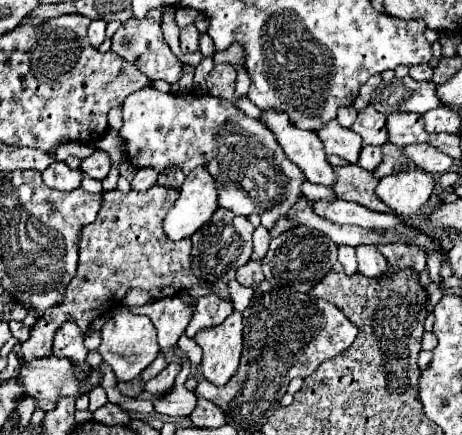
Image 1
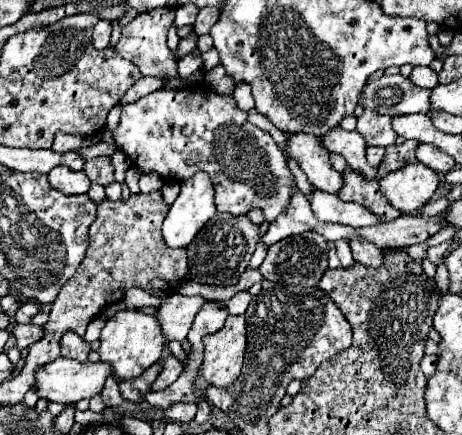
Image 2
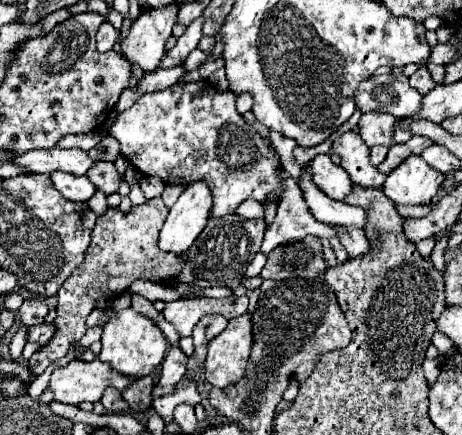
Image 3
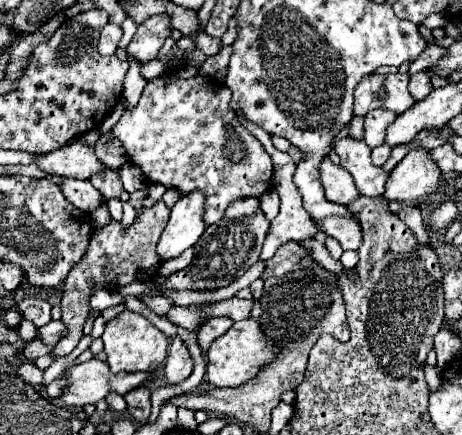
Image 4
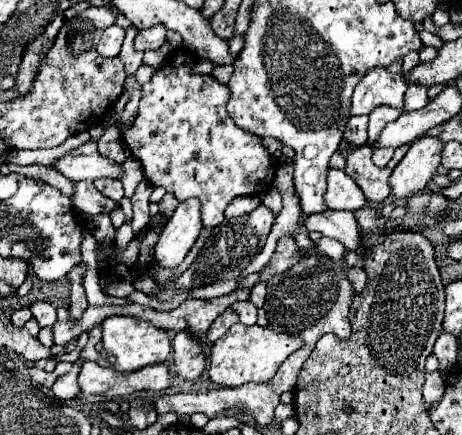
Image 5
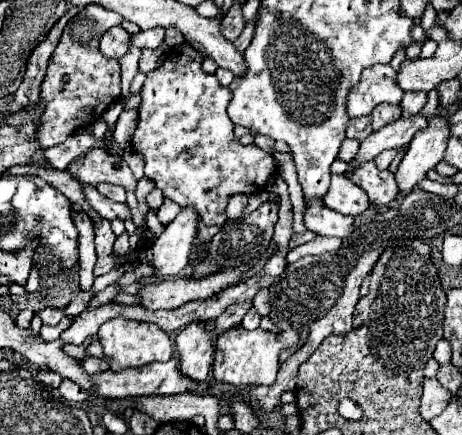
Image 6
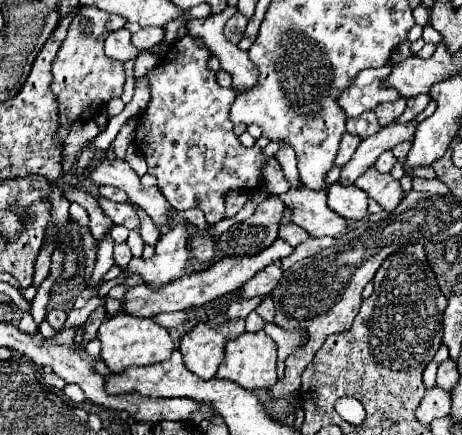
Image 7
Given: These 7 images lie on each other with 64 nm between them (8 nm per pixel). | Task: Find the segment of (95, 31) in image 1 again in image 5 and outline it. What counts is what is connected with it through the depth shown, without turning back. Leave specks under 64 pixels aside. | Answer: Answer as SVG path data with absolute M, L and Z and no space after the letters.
M112 26L112 28L106 28L100 42L98 42L98 52L100 56L106 56L106 58L114 58L120 54L120 48L122 48L122 42L124 42L124 36L126 36L126 30L120 28L120 26Z

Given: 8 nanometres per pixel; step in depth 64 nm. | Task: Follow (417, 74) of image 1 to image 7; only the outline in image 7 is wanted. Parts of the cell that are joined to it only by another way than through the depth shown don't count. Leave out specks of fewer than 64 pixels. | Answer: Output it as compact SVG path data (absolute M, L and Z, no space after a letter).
M420 94L416 98L410 98L408 100L408 108L404 110L404 114L400 118L396 118L396 122L410 122L410 120L414 120L420 114L420 110L424 110L428 106L428 102L430 102L428 94Z

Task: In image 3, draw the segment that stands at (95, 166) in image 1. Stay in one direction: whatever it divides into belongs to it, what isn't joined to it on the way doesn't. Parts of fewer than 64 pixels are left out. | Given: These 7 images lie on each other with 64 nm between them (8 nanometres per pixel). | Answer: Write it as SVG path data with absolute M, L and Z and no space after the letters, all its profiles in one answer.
M98 162L94 168L88 170L86 176L104 194L114 194L120 188L120 174L112 162Z

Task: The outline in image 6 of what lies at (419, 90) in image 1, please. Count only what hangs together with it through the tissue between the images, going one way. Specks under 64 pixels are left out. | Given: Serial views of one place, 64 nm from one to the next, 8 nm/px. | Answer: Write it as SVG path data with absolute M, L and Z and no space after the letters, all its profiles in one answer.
M376 64L362 72L360 82L350 90L346 108L350 118L370 114L378 104L398 104L402 100L402 88L396 84L396 70L390 64Z

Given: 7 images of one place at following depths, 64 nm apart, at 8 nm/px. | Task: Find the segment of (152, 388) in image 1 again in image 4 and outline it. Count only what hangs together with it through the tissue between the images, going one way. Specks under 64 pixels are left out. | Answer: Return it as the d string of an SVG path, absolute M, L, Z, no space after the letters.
M180 336L172 338L172 344L170 344L170 354L166 358L166 368L164 368L164 374L166 374L166 380L170 384L178 384L182 380L186 380L194 370L194 360L186 348L186 344L182 342Z

